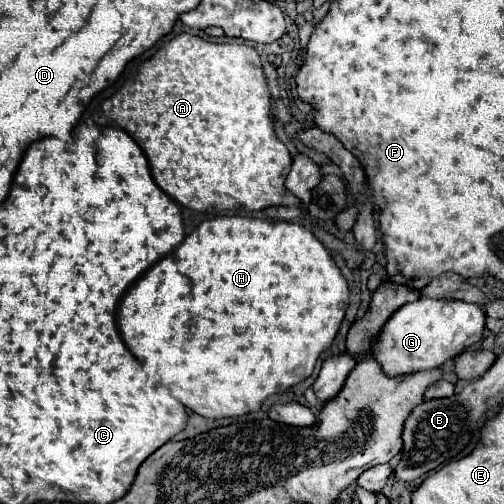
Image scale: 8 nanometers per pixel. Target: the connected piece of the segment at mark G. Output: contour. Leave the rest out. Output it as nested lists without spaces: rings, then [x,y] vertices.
[[[420,296],[418,300],[402,306],[394,312],[386,330],[382,330],[382,338],[378,338],[378,346],[374,346],[372,354],[382,362],[386,374],[410,374],[418,370],[430,370],[442,366],[446,360],[456,358],[468,346],[476,344],[482,338],[486,328],[486,314],[478,304],[468,304],[462,300],[446,300],[446,298],[428,298]]]

